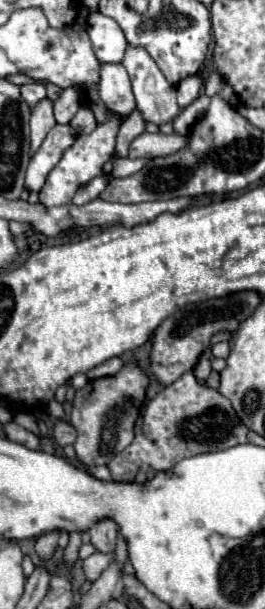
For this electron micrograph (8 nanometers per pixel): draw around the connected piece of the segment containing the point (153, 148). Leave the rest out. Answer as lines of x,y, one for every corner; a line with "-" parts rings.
143,133
135,137
129,145
129,155
127,159
137,159
137,157
163,157
179,151
187,139
183,135
161,135
161,133

